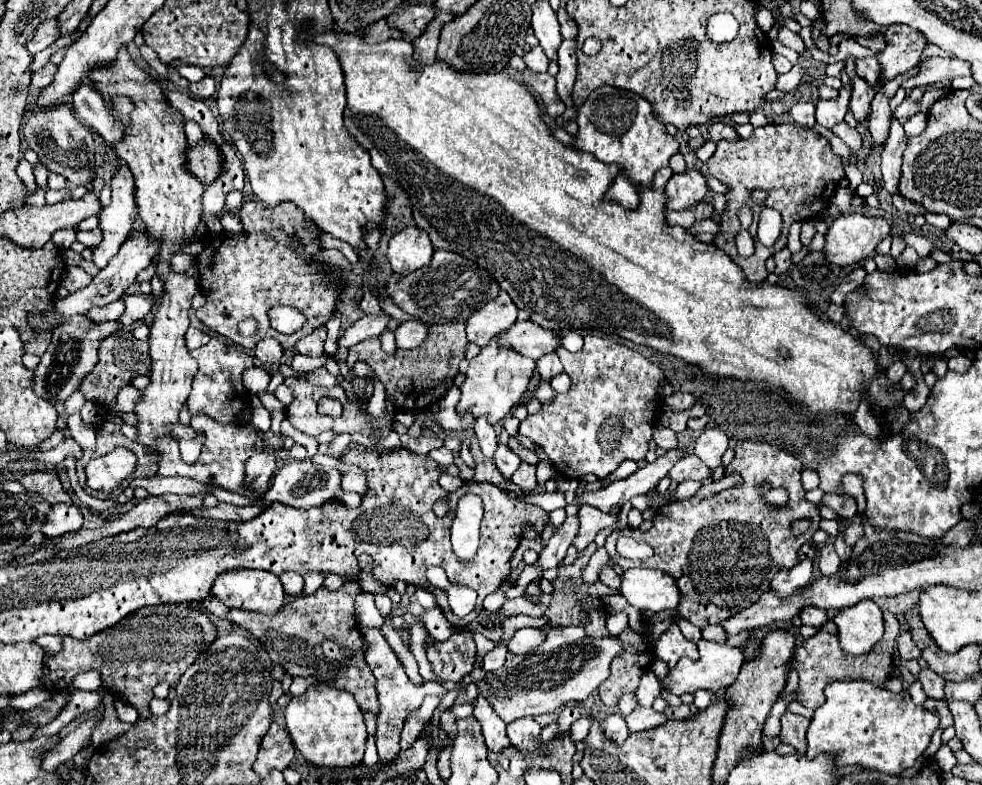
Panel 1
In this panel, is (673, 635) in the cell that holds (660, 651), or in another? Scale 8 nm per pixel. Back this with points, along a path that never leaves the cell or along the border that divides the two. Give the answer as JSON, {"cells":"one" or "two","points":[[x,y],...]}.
{"cells":"one","points":[[670,646]]}

